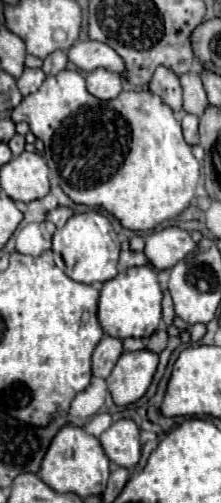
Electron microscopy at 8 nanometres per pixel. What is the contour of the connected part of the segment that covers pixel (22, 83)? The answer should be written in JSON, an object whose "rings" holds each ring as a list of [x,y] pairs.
{"rings":[[[26,68],[24,74],[18,78],[18,90],[22,92],[22,96],[28,96],[36,92],[44,80],[46,80],[46,74],[40,68]]]}

